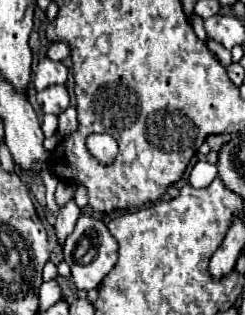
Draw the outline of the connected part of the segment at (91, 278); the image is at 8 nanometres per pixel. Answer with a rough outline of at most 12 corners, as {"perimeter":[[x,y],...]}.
{"perimeter":[[82,214],[64,260],[78,290],[92,290],[118,260],[106,222]]}

